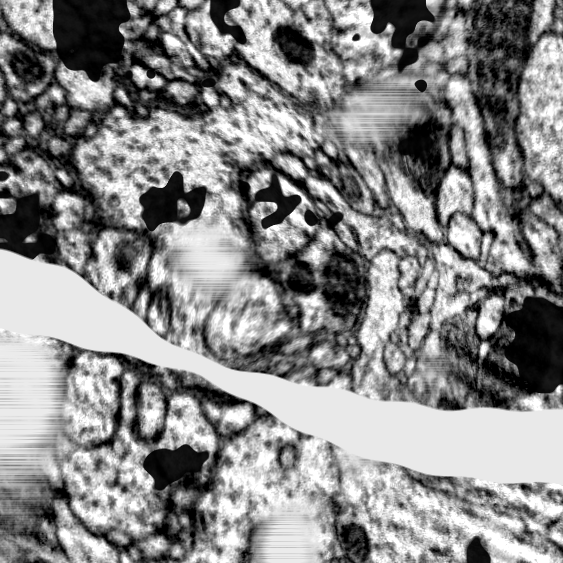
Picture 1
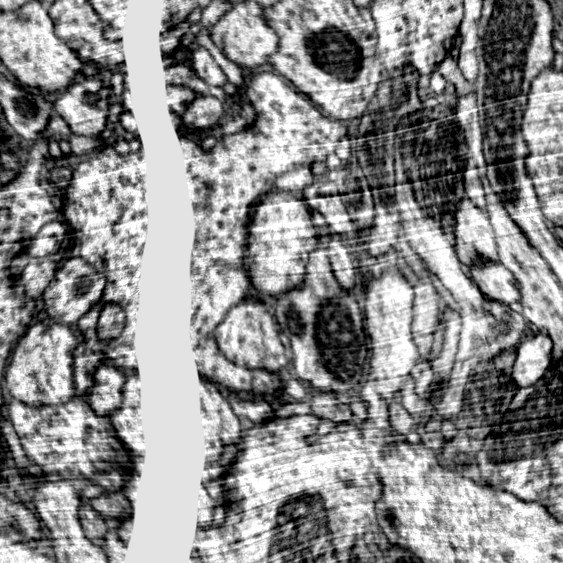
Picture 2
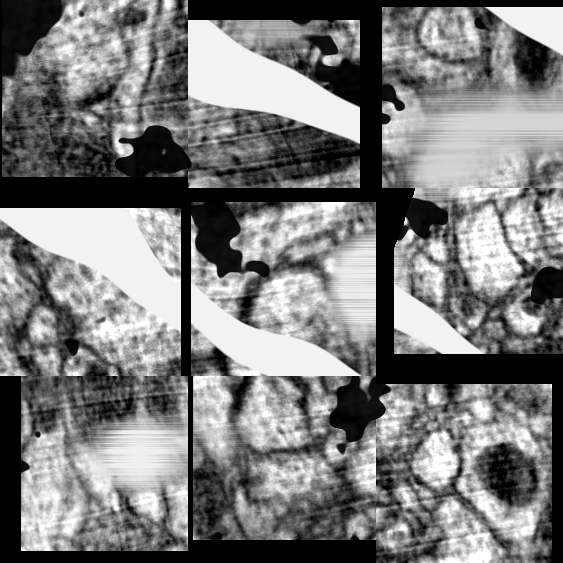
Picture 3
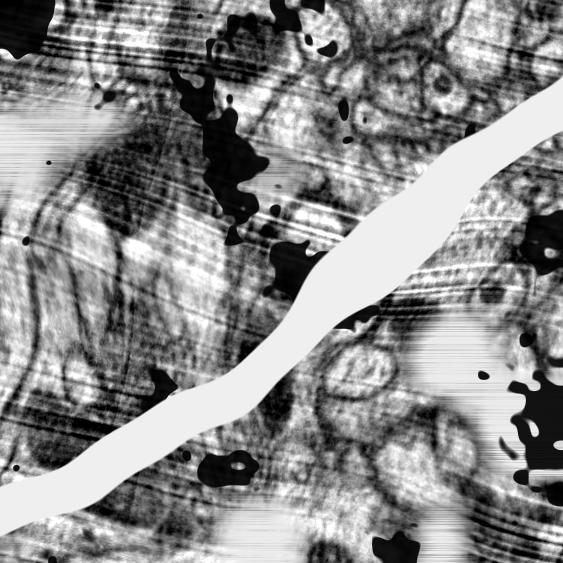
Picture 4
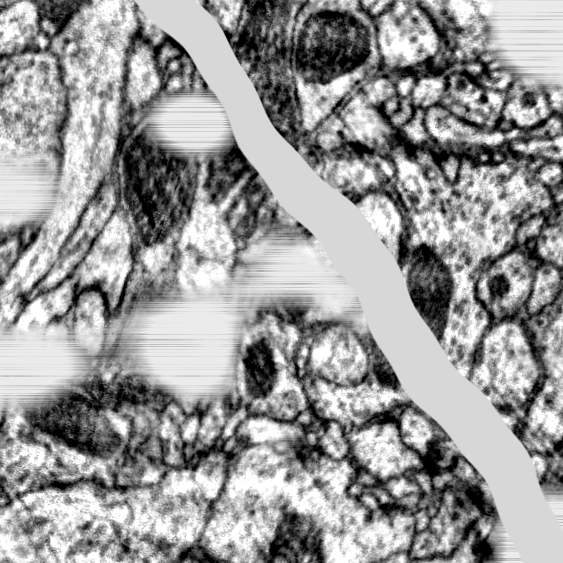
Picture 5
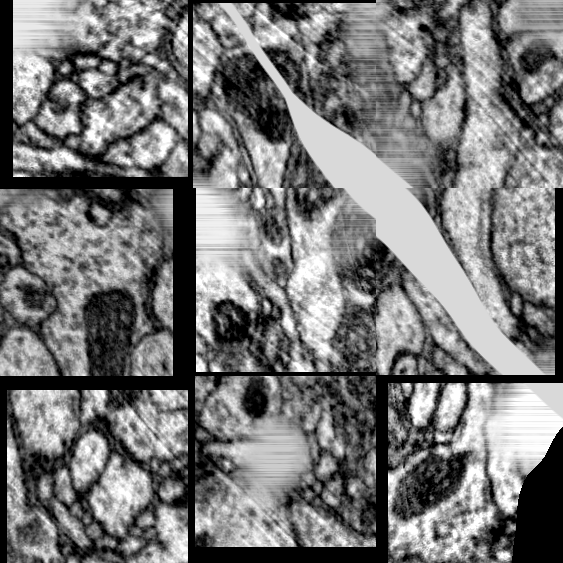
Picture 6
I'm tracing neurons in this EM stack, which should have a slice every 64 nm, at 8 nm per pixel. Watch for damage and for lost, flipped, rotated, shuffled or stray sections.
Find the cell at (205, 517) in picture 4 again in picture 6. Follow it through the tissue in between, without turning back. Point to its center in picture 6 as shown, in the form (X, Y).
(355, 489)

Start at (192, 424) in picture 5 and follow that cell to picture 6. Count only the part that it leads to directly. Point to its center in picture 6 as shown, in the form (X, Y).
(324, 468)

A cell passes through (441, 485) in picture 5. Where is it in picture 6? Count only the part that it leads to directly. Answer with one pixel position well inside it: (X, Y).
(74, 526)

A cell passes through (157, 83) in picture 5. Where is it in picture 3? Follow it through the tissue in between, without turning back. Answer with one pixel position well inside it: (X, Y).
(126, 132)

